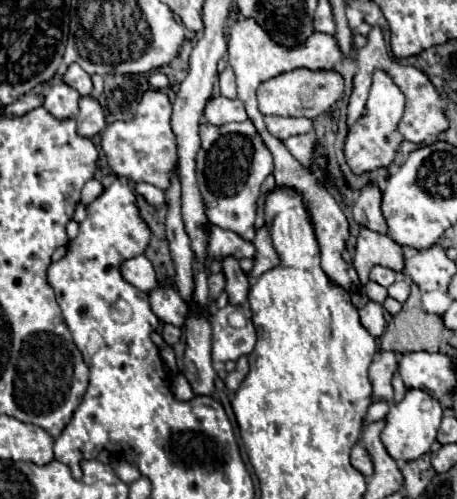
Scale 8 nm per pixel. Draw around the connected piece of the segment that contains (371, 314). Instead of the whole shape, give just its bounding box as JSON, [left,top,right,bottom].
[359,300,385,334]

